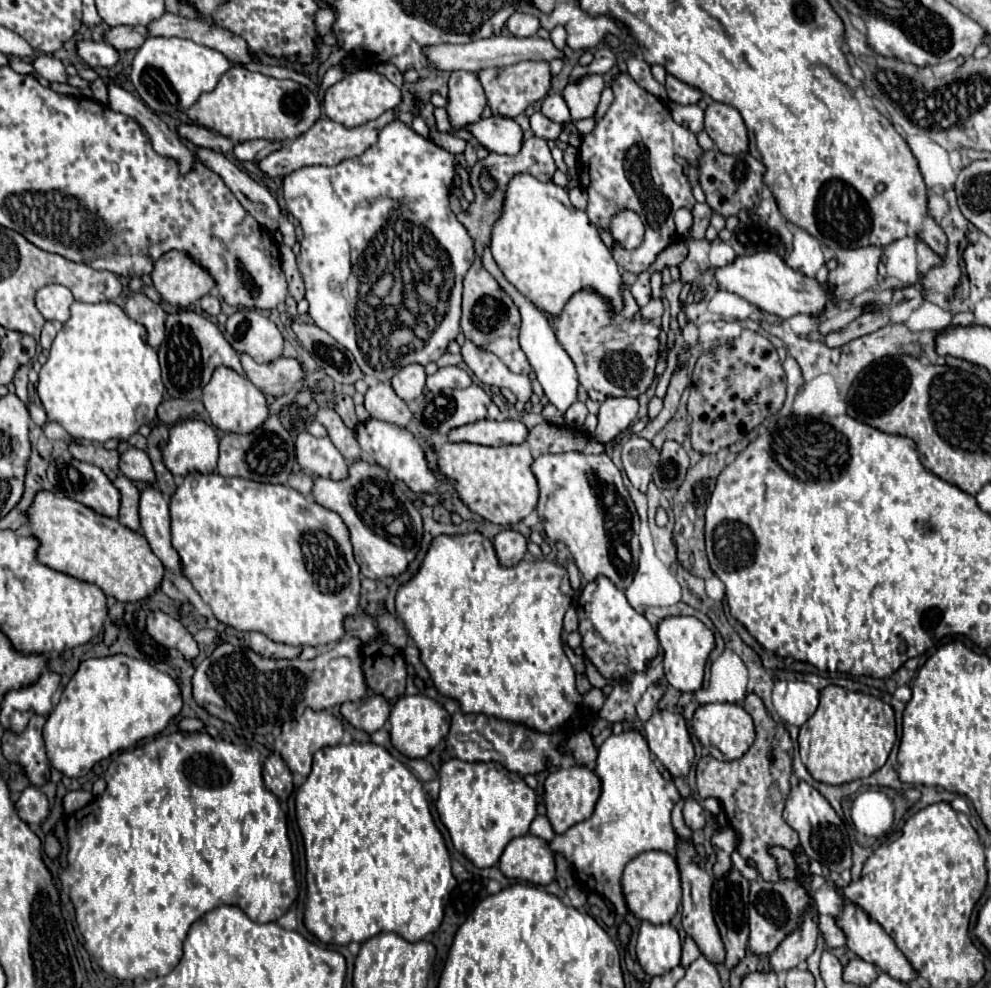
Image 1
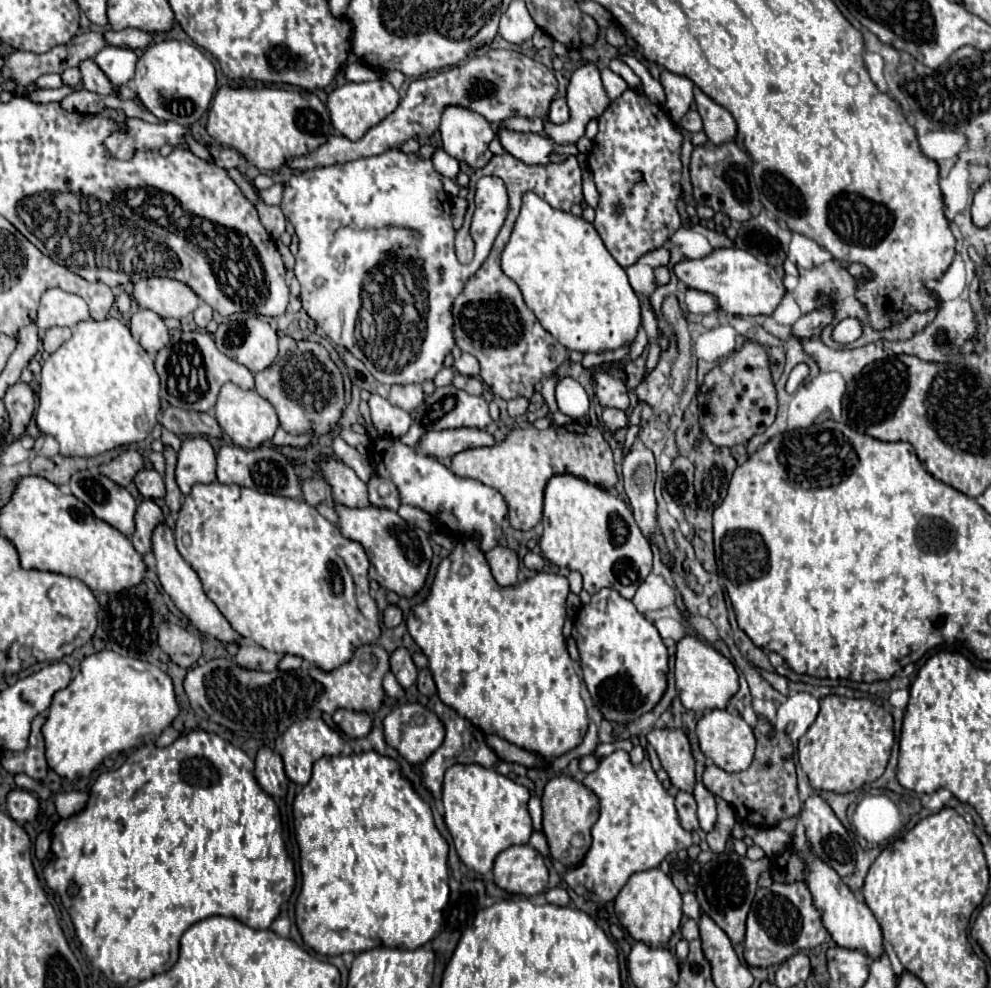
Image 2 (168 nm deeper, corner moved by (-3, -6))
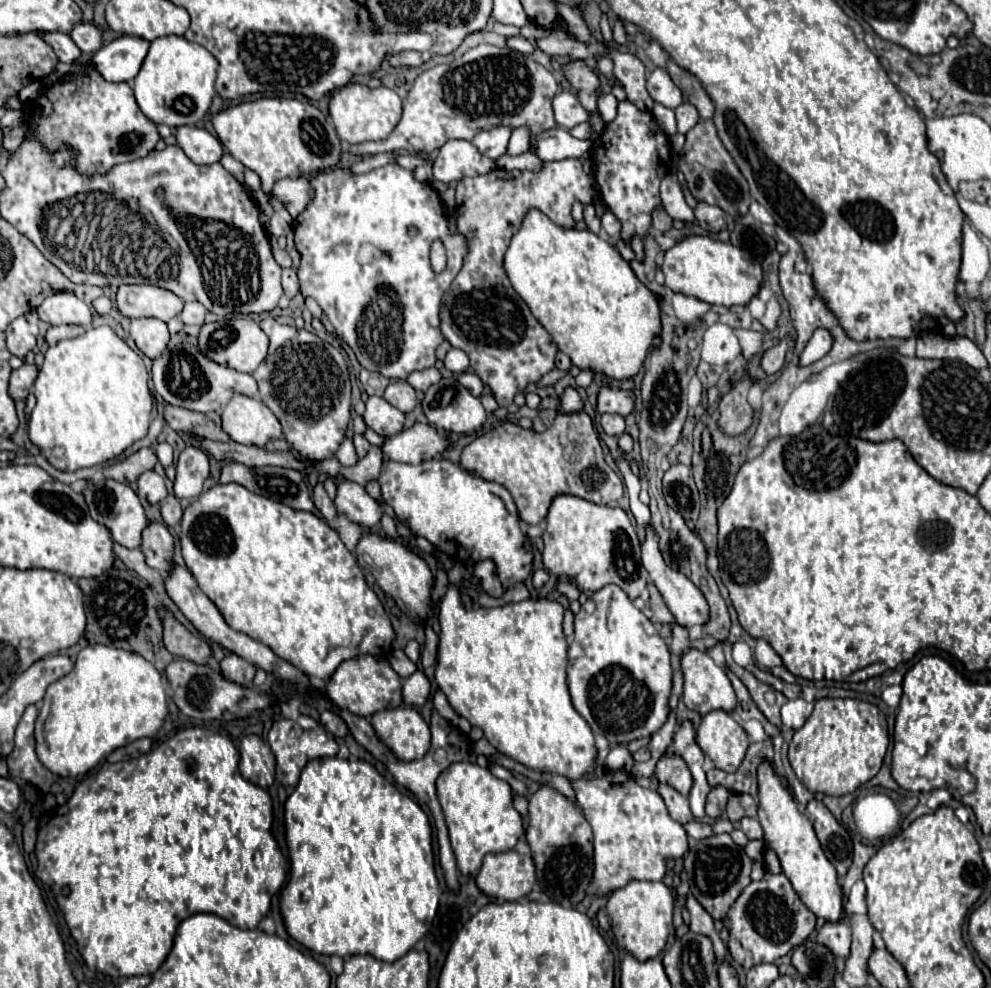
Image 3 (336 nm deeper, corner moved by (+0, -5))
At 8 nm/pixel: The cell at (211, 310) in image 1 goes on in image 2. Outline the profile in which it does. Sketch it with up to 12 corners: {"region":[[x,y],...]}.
{"region":[[202,301],[194,311],[198,327],[212,319],[212,307]]}

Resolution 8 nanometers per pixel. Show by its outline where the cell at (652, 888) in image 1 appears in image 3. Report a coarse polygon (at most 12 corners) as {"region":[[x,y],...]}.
{"region":[[633,880],[609,896],[619,948],[657,958],[673,930],[663,882]]}

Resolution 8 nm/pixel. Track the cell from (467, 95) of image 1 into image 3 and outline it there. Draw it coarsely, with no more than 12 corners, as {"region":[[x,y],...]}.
{"region":[[449,140],[433,162],[445,184],[495,170],[467,140]]}

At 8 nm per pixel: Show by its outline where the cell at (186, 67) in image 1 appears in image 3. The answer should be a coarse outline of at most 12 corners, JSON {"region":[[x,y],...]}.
{"region":[[183,36],[151,42],[135,100],[153,124],[209,110],[219,62]]}

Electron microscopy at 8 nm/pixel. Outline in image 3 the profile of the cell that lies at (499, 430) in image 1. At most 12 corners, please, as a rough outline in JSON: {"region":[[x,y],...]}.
{"region":[[413,424],[381,444],[383,456],[419,464],[447,448],[435,428]]}

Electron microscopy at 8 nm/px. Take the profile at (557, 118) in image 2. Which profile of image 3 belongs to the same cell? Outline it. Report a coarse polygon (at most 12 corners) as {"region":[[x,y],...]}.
{"region":[[571,92],[553,98],[555,120],[571,130],[581,122],[590,122],[593,133],[605,129],[601,116],[593,117]]}

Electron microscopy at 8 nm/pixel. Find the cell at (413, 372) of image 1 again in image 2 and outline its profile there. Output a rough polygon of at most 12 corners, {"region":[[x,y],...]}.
{"region":[[420,383],[394,385],[388,401],[404,411],[422,405],[424,391]]}

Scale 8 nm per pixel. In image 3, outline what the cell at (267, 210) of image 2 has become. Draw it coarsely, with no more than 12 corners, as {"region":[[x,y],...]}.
{"region":[[277,206],[269,220],[269,232],[279,238],[293,230],[293,218]]}

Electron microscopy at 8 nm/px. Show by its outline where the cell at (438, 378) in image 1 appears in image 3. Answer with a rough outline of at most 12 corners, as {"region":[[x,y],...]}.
{"region":[[473,372],[459,374],[461,382],[471,394],[481,396],[483,382]]}

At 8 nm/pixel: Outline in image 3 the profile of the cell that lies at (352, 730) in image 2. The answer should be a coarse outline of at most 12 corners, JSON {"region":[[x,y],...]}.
{"region":[[333,710],[321,712],[321,724],[333,736],[347,736],[347,724]]}

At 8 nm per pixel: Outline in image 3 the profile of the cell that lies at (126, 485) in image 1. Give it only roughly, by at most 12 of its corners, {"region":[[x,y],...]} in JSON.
{"region":[[149,524],[141,550],[159,572],[175,566],[175,540],[165,524]]}

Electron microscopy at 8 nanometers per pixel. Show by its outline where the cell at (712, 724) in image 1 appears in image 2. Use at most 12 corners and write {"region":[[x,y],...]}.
{"region":[[712,709],[696,725],[720,769],[750,767],[756,739],[736,713]]}

